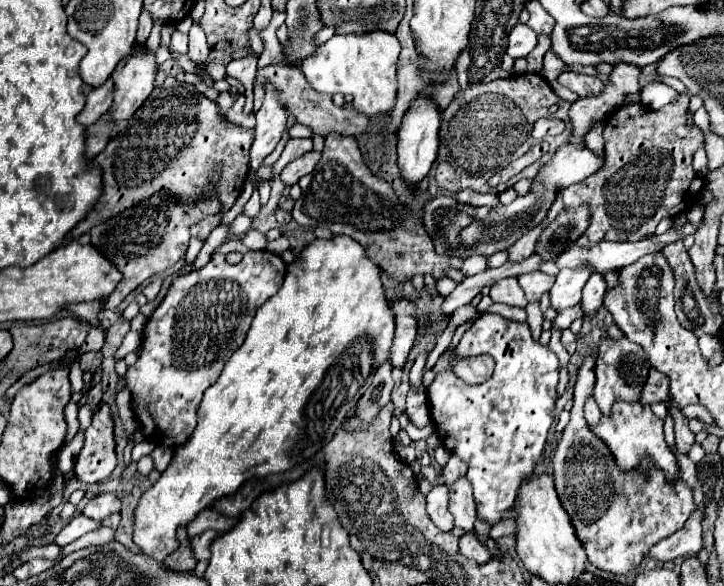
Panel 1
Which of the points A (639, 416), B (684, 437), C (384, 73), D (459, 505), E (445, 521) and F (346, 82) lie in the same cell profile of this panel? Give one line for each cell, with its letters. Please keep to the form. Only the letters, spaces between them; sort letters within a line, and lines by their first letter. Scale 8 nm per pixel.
A
B
C F
D
E

